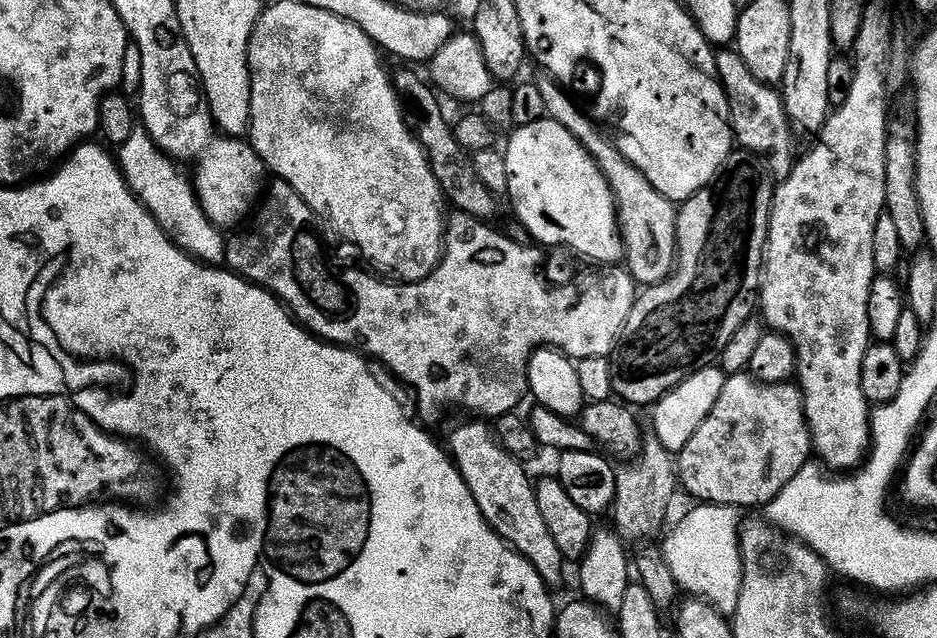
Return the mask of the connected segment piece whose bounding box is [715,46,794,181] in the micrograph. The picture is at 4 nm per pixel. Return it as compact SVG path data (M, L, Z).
M735 47L715 49L716 77L724 87L728 103L728 121L732 127L735 143L741 149L757 152L768 165L768 173L777 181L785 180L794 163L792 156L792 135L794 129L788 121L784 109L784 101L777 89L771 84L764 84L754 74L750 74L750 66L742 62Z

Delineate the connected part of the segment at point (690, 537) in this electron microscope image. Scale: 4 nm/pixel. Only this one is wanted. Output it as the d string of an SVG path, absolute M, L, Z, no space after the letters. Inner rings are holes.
M696 502L693 508L673 526L667 529L668 537L662 540L664 557L670 566L670 574L674 574L677 585L686 590L685 593L693 597L700 597L708 601L718 612L731 614L736 608L738 594L740 593L741 554L740 531L742 525L742 512L734 504L710 504Z

